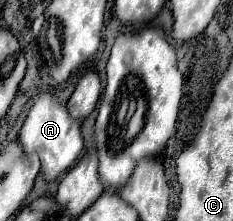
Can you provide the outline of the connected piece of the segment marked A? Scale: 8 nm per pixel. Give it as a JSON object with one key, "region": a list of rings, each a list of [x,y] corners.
{"region":[[[41,94],[31,110],[27,112],[27,118],[23,122],[23,128],[19,132],[19,142],[27,152],[37,152],[41,160],[41,174],[47,182],[59,178],[69,170],[75,160],[79,158],[83,150],[83,136],[81,136],[81,122],[75,120],[63,104],[57,102],[53,94]]]}

